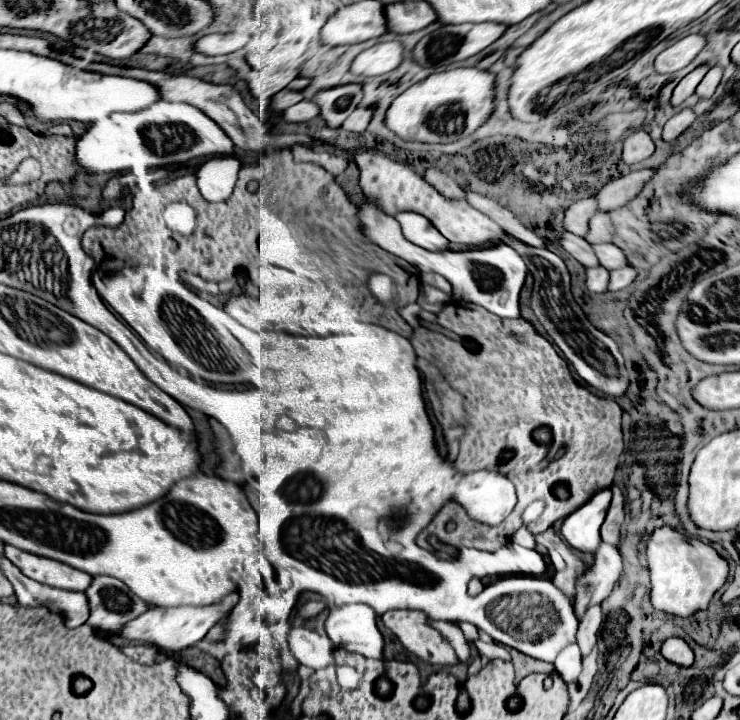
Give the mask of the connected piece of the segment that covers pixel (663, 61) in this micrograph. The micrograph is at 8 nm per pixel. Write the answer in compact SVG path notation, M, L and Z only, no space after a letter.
M688 34L686 38L674 42L666 50L662 50L656 56L654 68L658 74L670 74L676 72L692 62L692 58L704 48L704 36L700 34Z

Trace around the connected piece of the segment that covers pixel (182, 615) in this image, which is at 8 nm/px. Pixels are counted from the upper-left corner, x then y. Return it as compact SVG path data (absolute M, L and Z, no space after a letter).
M154 606L148 612L144 612L142 616L138 616L138 620L132 620L132 624L128 624L128 628L124 628L122 634L118 632L118 636L126 638L126 640L146 642L146 644L156 646L158 650L164 650L168 654L176 654L176 652L196 644L198 640L202 640L214 624L216 622L210 622L210 618L206 618L206 606L204 608L196 608L196 606L176 606L176 608Z

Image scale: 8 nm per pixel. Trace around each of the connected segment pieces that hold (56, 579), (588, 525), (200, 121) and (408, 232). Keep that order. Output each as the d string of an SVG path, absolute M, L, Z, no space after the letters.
M4 546L6 558L28 578L48 584L62 590L86 590L92 584L92 576L80 570L74 570L58 560L42 558L36 554L28 554L14 546Z
M610 488L600 490L588 504L580 506L562 524L562 536L578 552L592 552L600 546L600 526L606 518L612 492Z
M160 100L140 112L116 112L92 124L88 132L76 142L74 162L84 166L88 174L102 174L112 170L130 170L134 164L138 164L140 156L144 160L144 168L152 168L186 162L198 156L232 152L232 140L200 110L192 108L190 104L168 104Z
M398 212L396 220L402 226L402 234L408 242L426 248L426 250L444 250L448 248L448 242L438 236L436 228L420 214L416 212Z

